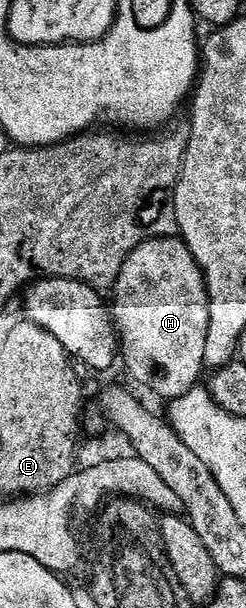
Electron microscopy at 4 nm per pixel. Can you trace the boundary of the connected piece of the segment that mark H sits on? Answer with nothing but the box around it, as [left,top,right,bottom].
[113,236,211,399]

